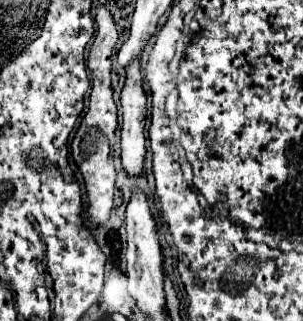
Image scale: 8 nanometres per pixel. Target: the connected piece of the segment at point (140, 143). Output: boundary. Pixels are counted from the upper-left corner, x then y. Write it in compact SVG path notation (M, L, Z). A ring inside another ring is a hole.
M139 59L127 69L127 81L121 91L121 161L127 177L137 179L143 173L145 163L145 117L147 95L143 89L143 75Z

